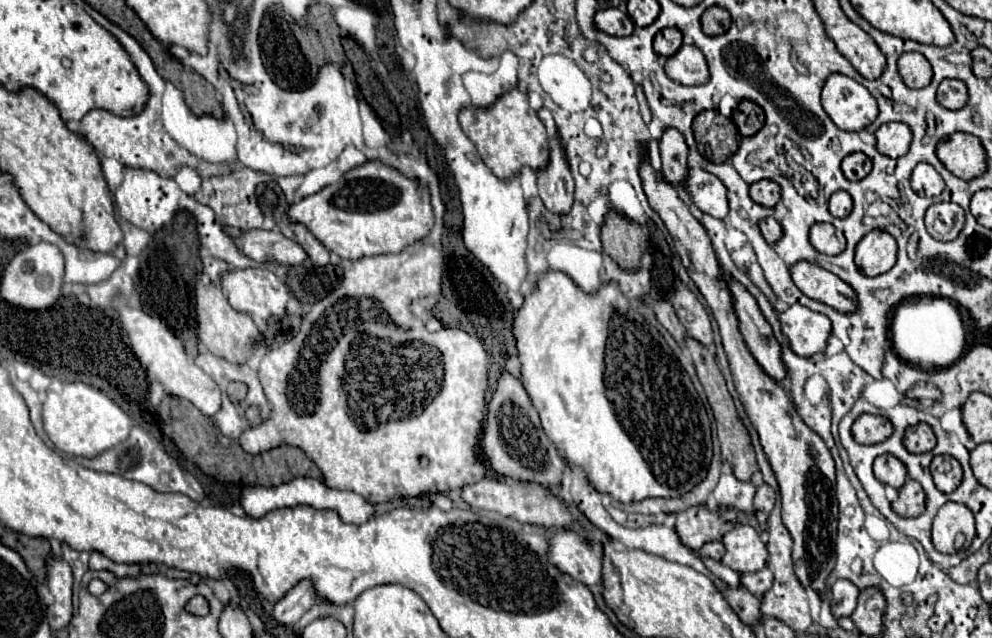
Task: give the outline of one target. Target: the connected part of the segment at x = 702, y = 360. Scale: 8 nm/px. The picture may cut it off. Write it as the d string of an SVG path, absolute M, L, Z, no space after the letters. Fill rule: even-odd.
M687 336L685 338L685 348L689 350L691 358L693 358L693 364L697 368L697 376L705 388L705 394L707 394L707 402L715 414L715 422L717 422L717 434L719 434L719 442L721 442L721 456L725 462L729 462L733 466L733 474L739 478L739 480L751 480L753 472L757 470L757 458L755 458L755 450L753 450L753 444L751 444L751 436L749 436L749 430L745 428L745 424L739 420L737 416L737 410L735 410L735 404L733 404L733 398L725 386L725 378L719 370L719 366L715 364L715 358L713 354L709 352L707 346L703 346L701 342L695 342L695 338Z

